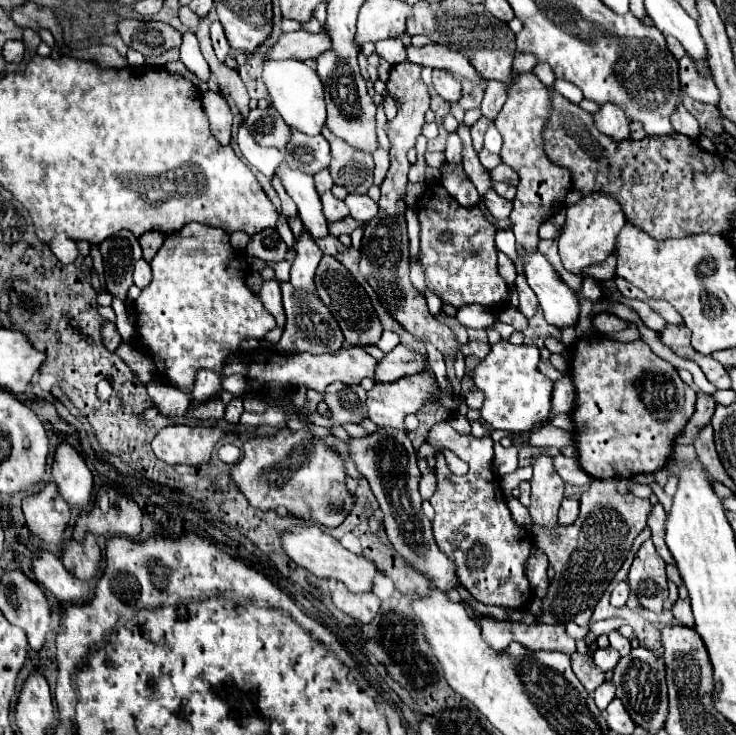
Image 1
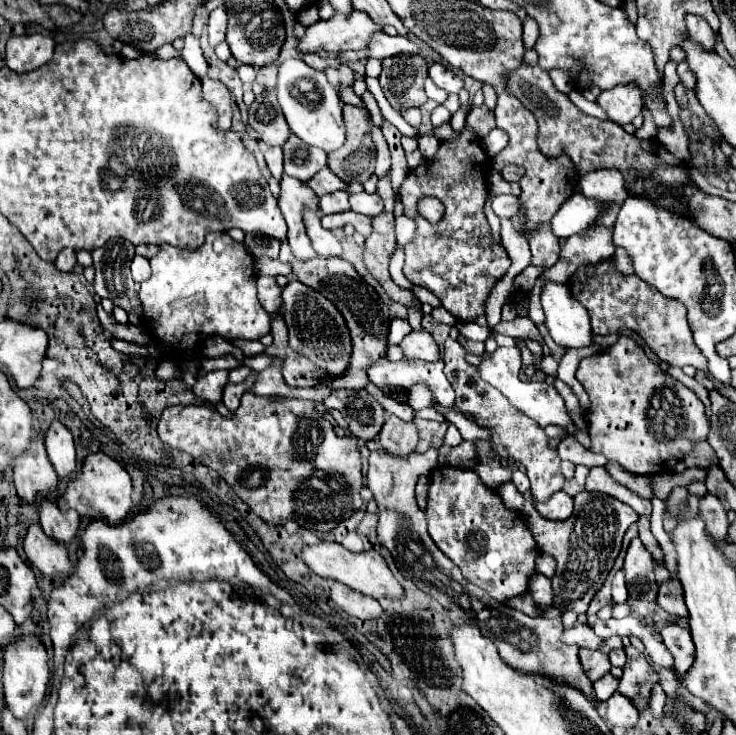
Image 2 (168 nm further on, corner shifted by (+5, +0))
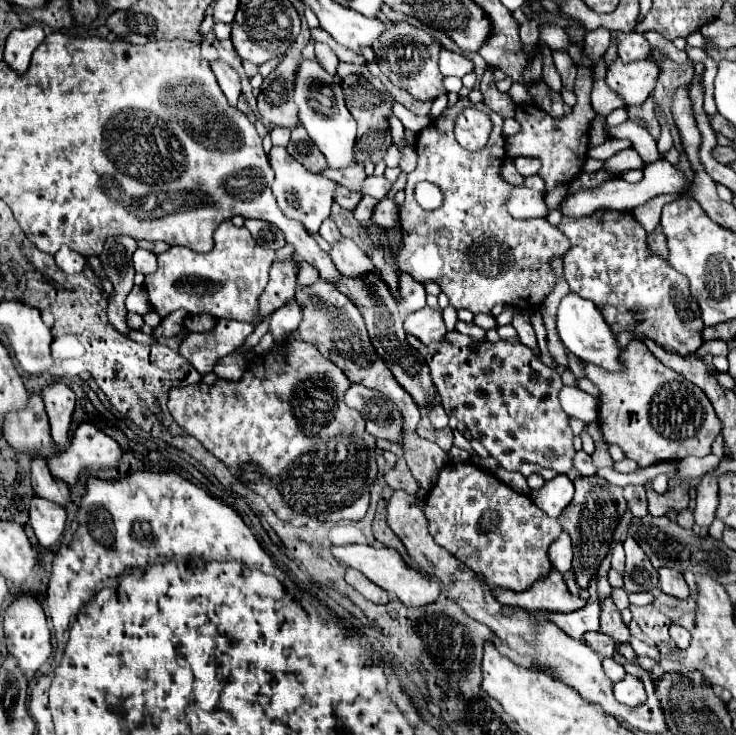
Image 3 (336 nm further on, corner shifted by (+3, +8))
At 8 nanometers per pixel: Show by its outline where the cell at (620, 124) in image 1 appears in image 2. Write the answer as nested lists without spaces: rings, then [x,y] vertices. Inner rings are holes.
[[[615,85],[613,89],[601,91],[597,103],[607,111],[613,123],[631,123],[643,109],[643,93],[639,85]]]

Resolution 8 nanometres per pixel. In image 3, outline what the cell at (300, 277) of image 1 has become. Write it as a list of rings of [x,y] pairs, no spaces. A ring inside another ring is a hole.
[[[273,147],[269,153],[269,163],[275,171],[275,183],[273,183],[273,195],[277,199],[277,205],[287,217],[303,221],[309,233],[317,233],[323,219],[329,217],[331,203],[333,203],[333,189],[337,183],[331,179],[325,179],[319,173],[307,171],[303,165],[299,165],[283,147]]]

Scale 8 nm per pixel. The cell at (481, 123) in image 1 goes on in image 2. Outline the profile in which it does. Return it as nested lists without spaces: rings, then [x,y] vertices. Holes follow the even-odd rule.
[[[479,105],[479,107],[471,107],[471,113],[467,115],[467,125],[475,129],[475,133],[479,133],[479,137],[483,139],[491,129],[495,129],[495,115],[491,109],[487,109],[487,105]]]

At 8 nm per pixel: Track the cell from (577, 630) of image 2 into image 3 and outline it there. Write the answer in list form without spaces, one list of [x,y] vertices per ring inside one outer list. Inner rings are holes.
[[[605,599],[601,603],[600,629],[601,633],[609,635],[613,641],[617,643],[626,644],[631,639],[631,633],[627,629],[627,625],[621,621],[621,615],[617,613],[615,605],[611,599]]]

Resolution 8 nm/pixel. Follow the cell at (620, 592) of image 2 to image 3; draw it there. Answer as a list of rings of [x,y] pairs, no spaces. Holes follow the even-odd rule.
[[[617,543],[613,549],[613,561],[611,561],[611,569],[623,573],[625,571],[625,553],[623,553],[623,545]]]

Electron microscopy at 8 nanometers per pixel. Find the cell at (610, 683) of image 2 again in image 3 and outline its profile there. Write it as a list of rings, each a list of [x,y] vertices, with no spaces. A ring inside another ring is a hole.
[[[603,659],[603,671],[607,673],[607,677],[613,683],[617,683],[617,681],[621,681],[625,677],[625,669],[619,663],[615,663],[615,659]]]

